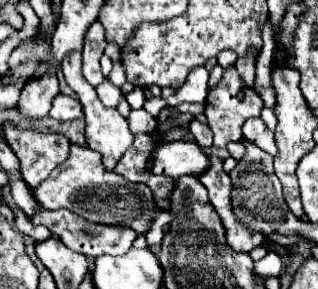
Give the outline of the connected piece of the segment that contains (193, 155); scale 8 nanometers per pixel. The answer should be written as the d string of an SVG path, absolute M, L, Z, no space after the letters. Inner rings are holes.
M173 141L163 143L155 149L155 159L151 173L167 175L179 179L183 175L199 177L199 173L209 169L209 157L193 141Z

